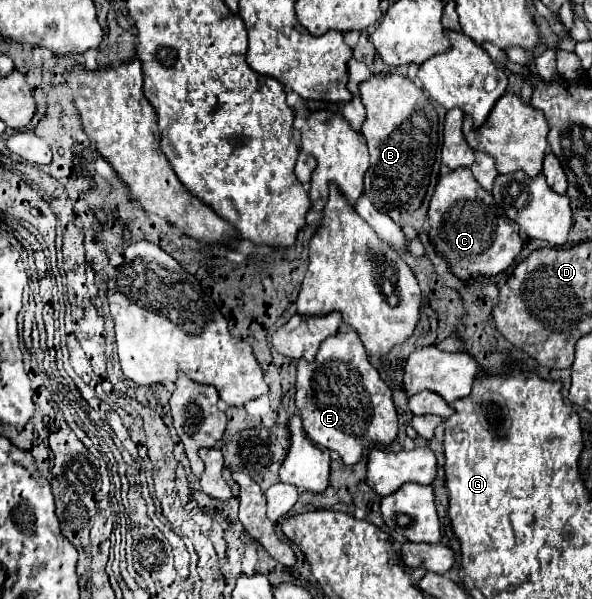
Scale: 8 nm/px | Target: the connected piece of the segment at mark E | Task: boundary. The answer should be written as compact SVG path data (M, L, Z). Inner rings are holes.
M342 325L336 335L326 339L314 361L300 359L296 379L296 407L308 437L340 455L346 465L362 459L364 449L372 445L390 445L398 437L398 415L390 387L370 365L360 335Z

